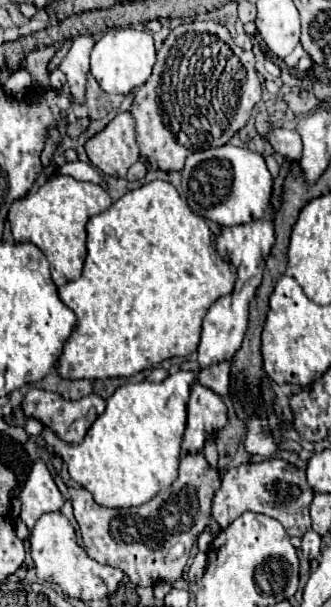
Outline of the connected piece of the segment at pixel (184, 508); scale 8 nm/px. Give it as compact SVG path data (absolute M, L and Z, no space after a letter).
M182 453L180 475L172 483L172 487L164 493L158 493L152 501L140 507L108 509L98 505L82 487L74 487L68 491L86 553L98 563L108 563L116 569L122 569L122 573L128 575L134 585L152 587L160 581L174 583L178 577L182 577L192 545L206 527L210 527L212 535L220 531L210 515L212 497L218 489L220 477L208 465L204 455Z

